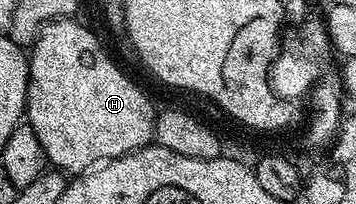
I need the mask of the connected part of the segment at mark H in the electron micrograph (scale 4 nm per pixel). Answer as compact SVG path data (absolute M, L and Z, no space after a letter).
M57 18L42 26L28 51L29 87L25 101L27 125L39 136L50 167L69 176L80 176L106 160L121 158L132 150L142 150L154 141L153 102L109 59L101 42L73 18Z

